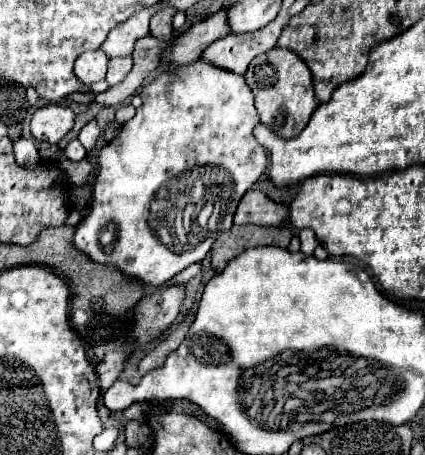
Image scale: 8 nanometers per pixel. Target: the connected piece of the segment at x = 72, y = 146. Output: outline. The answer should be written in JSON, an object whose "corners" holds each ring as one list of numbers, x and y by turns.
{"corners":[[76,138,70,141,65,147,64,154,69,160,79,162,85,158,87,150,81,146,81,142,79,142,79,140]]}

